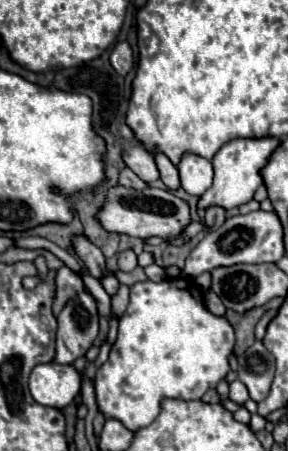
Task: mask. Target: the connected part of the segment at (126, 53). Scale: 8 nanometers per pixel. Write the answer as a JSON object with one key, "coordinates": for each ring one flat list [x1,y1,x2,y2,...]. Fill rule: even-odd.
{"coordinates":[[118,42,110,52,110,64,120,76,126,76,134,68,132,46,128,42]]}

